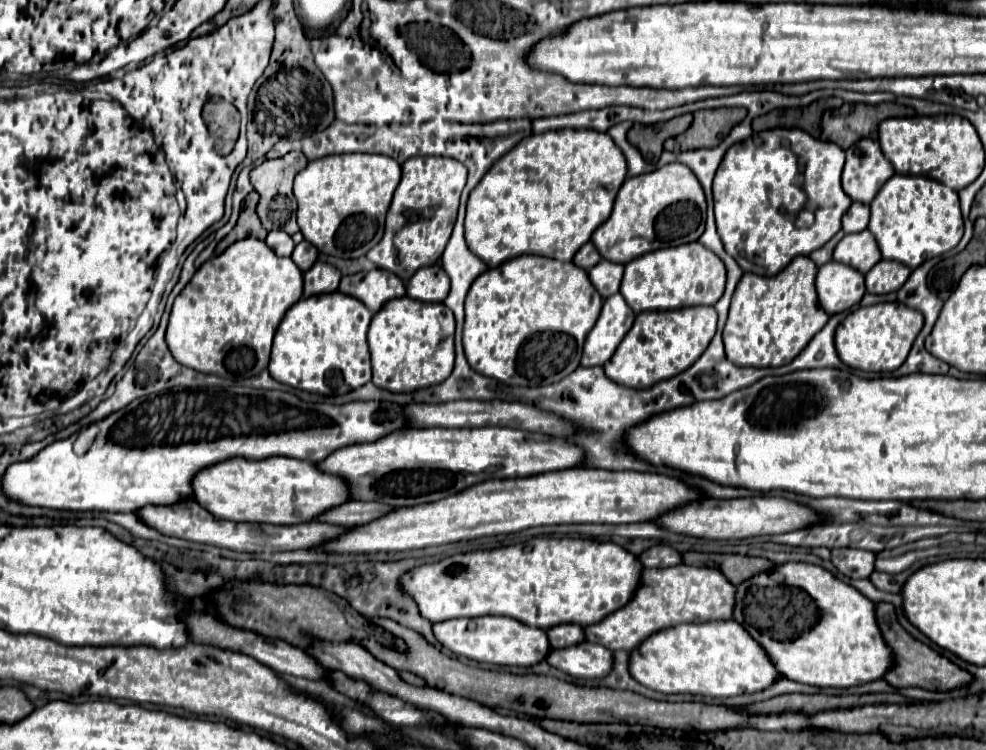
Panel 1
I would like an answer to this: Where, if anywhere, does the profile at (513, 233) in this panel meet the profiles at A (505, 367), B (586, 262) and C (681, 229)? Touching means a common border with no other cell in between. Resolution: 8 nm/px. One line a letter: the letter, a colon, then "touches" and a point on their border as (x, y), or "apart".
A: touches (532, 254)
B: touches (579, 249)
C: touches (611, 210)

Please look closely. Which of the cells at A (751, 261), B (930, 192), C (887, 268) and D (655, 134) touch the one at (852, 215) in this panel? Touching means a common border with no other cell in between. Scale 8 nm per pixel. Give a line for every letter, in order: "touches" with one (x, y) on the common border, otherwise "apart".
A: touches (843, 215)
B: touches (869, 215)
C: apart
D: apart

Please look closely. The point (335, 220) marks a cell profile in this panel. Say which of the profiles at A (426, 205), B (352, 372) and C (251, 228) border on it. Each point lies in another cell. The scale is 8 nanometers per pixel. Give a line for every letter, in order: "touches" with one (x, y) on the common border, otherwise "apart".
A: touches (388, 209)
B: apart
C: apart

